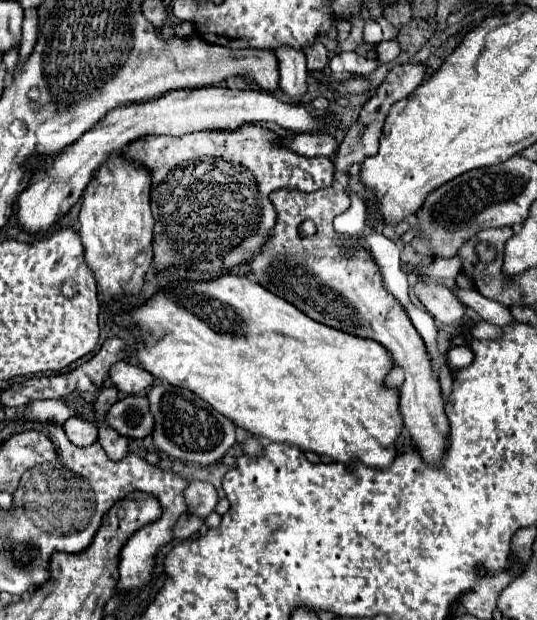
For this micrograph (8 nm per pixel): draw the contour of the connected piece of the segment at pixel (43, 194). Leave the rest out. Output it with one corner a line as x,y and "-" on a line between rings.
224,86
196,88
196,90
172,90
160,98
150,102
128,104
110,110
100,124
82,134
68,150
64,150
52,166
52,172
36,182
32,182
16,200
16,220
18,226
28,234
42,234
50,230
58,220
62,220
70,208
80,200
82,190
88,186
92,172
106,160
106,154
120,150
126,142
134,138
142,138
146,134
170,134
182,136
196,130
234,130
248,122
274,122
284,130
294,134
314,132
330,124
330,120
322,120
312,114
304,104
282,102
272,92
266,90
232,90

